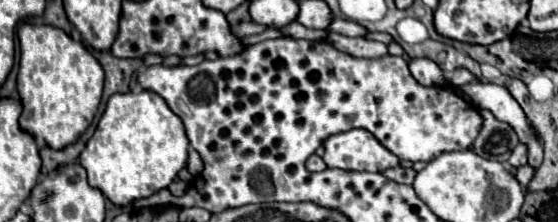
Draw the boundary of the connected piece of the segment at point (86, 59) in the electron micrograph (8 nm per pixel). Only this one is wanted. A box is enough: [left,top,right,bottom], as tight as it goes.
[17,23,103,149]

